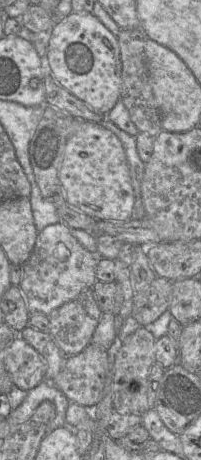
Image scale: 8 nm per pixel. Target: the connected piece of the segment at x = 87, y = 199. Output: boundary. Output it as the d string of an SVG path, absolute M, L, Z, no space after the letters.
M79 121L79 130L66 143L58 177L70 207L97 220L131 218L135 199L125 150L119 138L101 124Z

